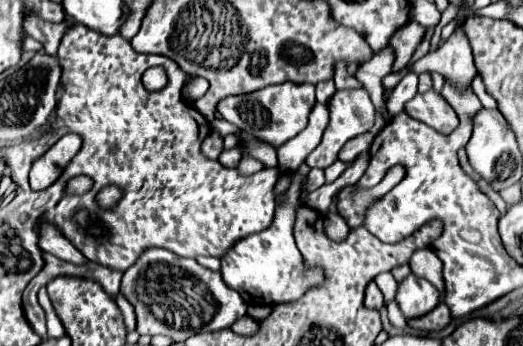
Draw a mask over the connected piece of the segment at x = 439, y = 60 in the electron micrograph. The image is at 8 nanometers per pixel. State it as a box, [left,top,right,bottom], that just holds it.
[413,23,477,87]

